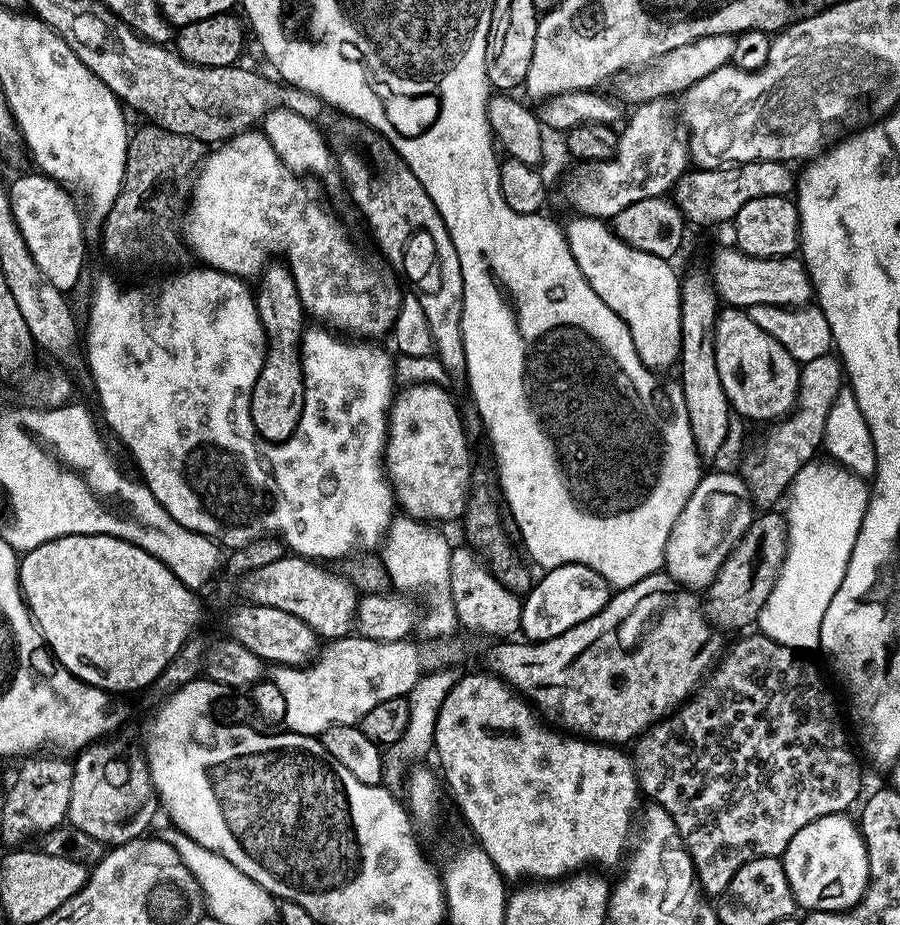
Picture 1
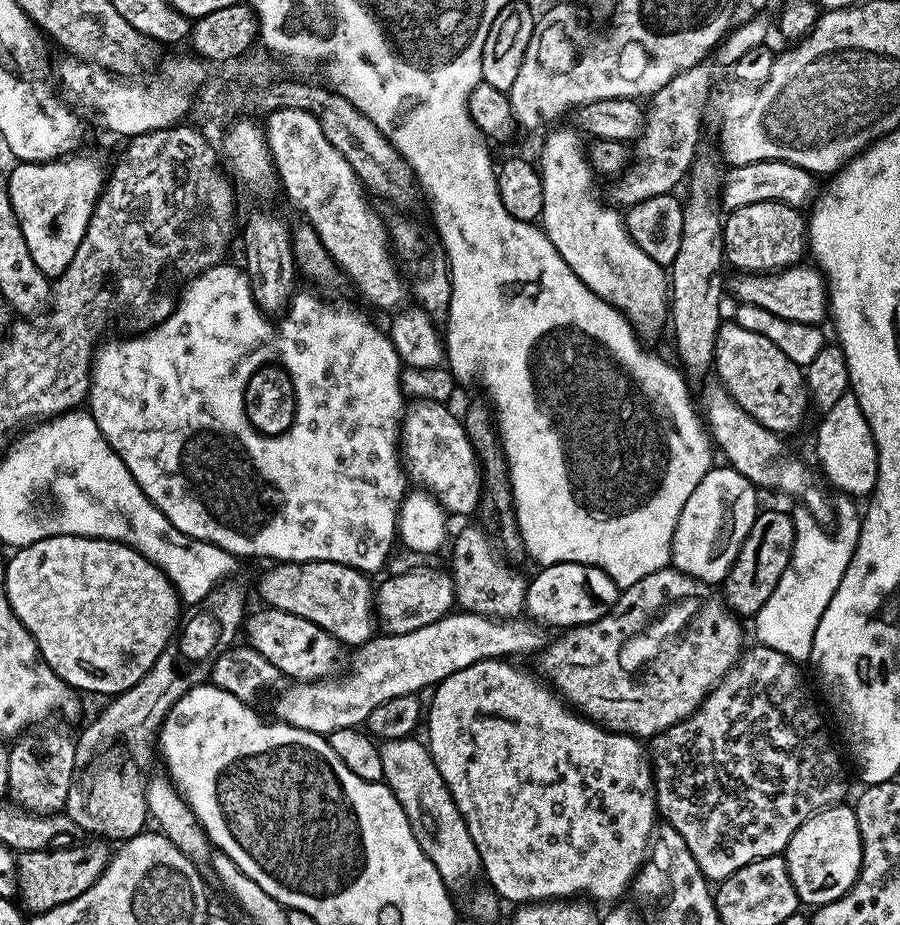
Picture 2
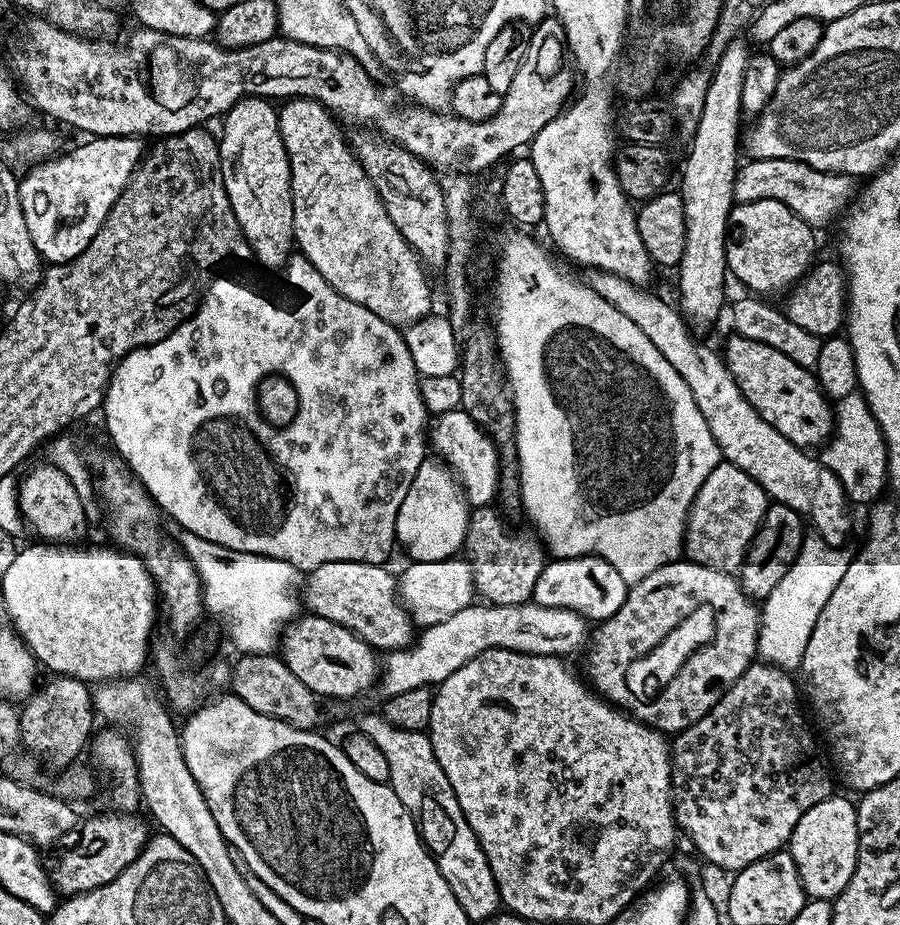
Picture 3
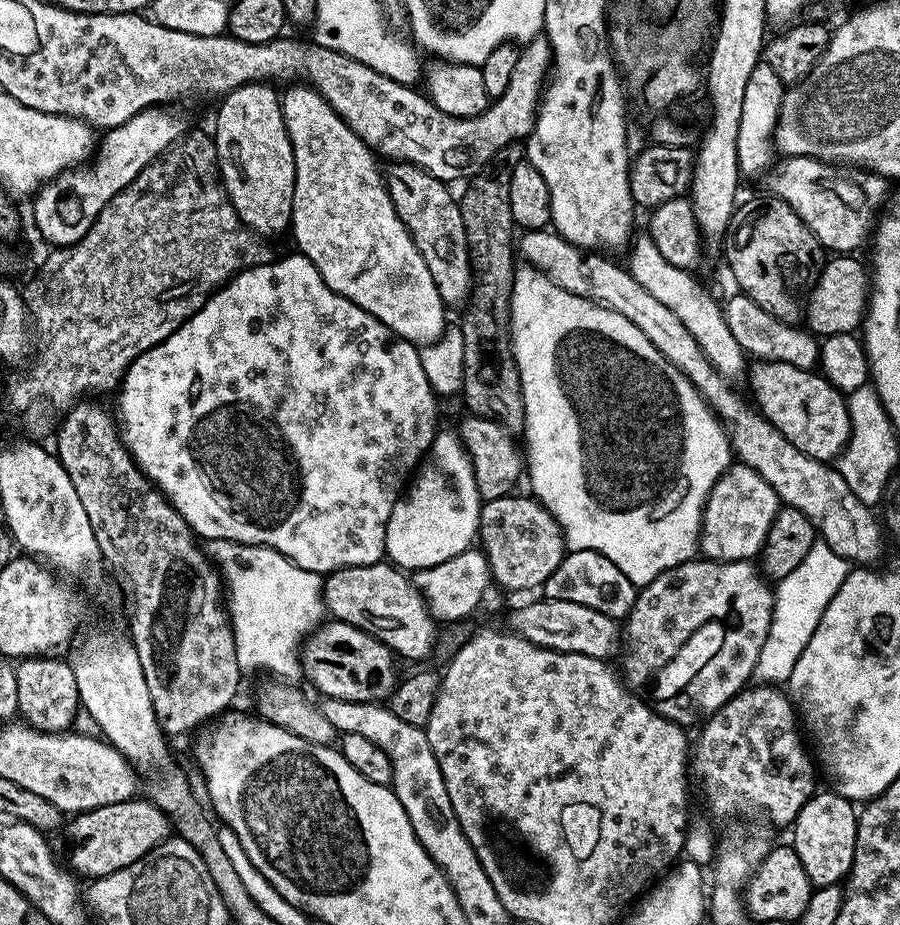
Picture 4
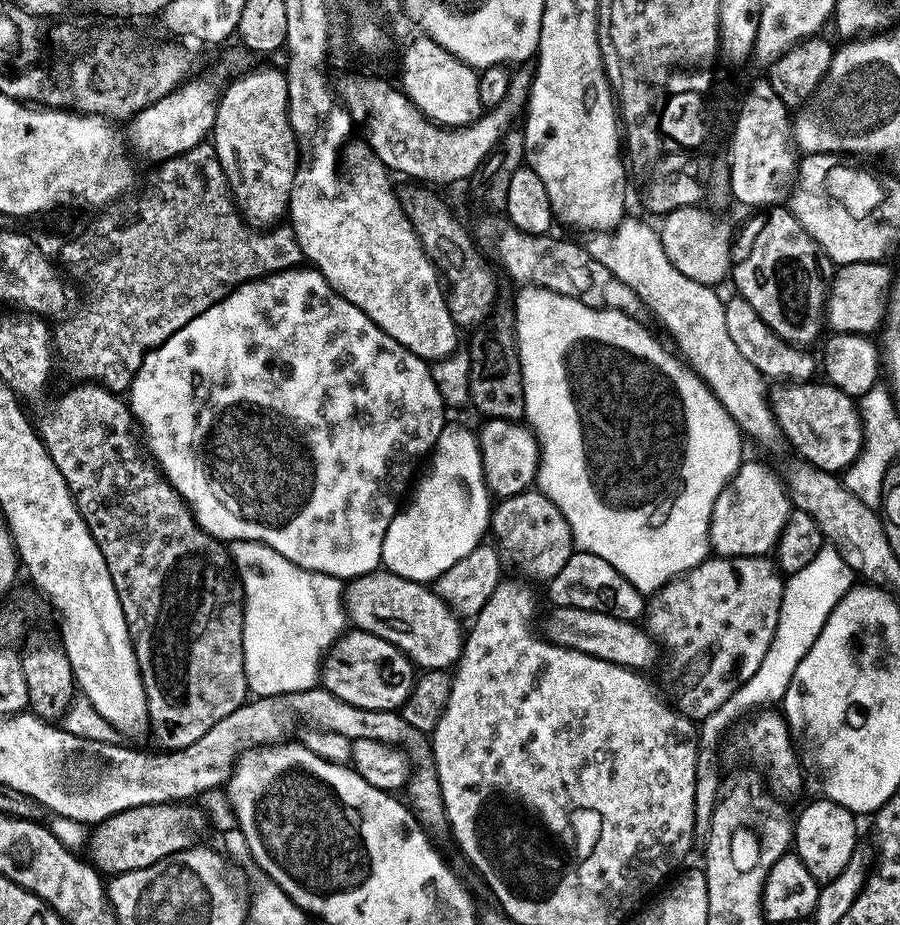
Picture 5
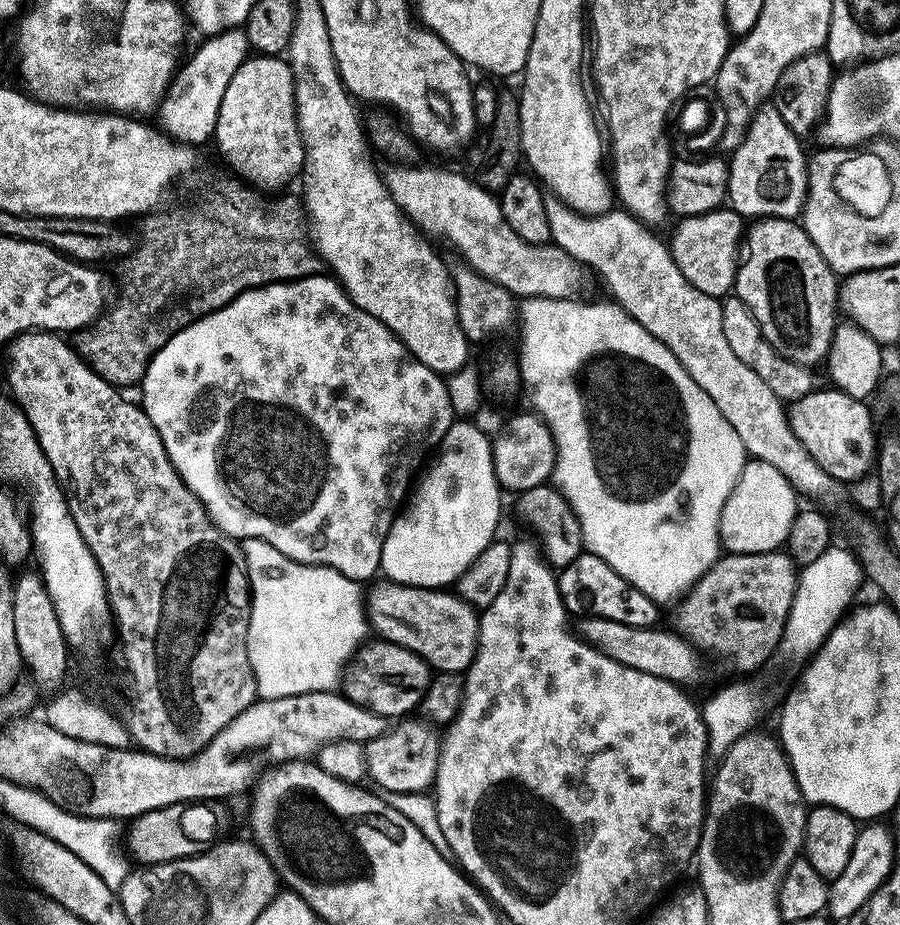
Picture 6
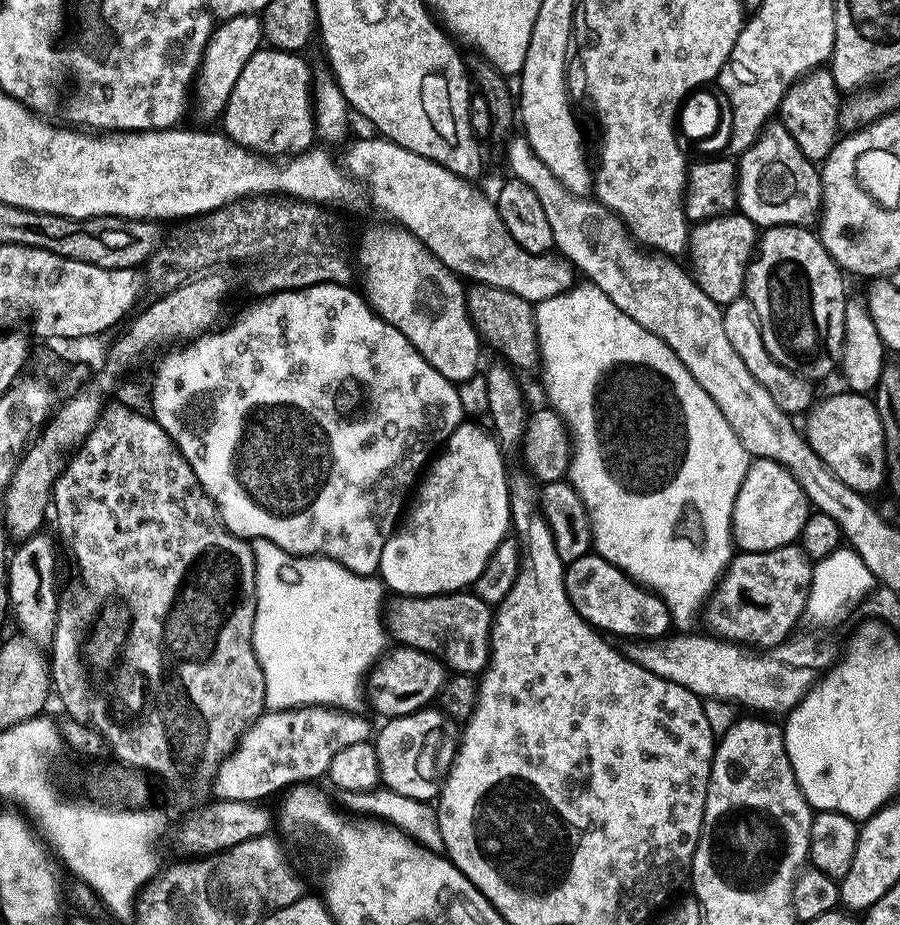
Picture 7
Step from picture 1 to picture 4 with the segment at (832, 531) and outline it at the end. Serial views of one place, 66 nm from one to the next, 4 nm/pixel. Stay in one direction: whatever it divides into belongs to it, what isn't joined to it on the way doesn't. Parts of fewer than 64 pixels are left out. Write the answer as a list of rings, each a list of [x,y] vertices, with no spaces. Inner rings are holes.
[[[817,542],[813,544],[810,554],[806,554],[801,564],[785,580],[775,585],[770,630],[762,646],[762,654],[758,654],[754,673],[757,681],[768,686],[780,686],[788,681],[802,650],[806,650],[826,606],[830,606],[834,594],[838,594],[849,571],[849,561],[834,554],[834,550],[830,550],[828,544]]]

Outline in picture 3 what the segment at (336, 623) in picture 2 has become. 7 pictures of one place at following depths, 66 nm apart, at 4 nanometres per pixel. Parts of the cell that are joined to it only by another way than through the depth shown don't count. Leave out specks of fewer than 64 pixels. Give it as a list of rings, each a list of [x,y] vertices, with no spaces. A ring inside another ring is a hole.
[[[326,562],[307,573],[308,581],[302,584],[303,607],[305,604],[308,607],[305,609],[313,616],[330,618],[330,622],[346,626],[346,630],[361,636],[373,649],[407,648],[414,640],[412,617],[400,603],[397,577],[386,569],[384,564]]]

